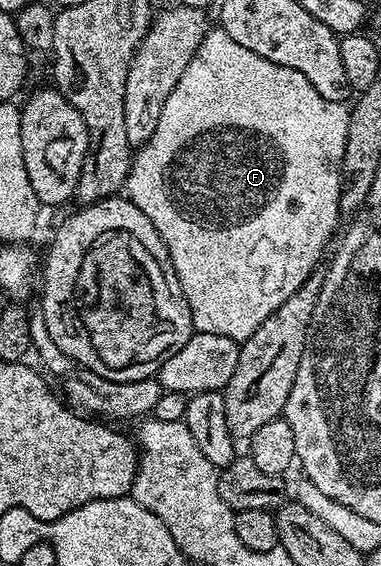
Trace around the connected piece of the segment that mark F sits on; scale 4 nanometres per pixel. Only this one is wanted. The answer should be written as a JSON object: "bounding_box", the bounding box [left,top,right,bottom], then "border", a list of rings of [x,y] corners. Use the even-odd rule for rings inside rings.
{"bounding_box":[124,26,350,342],"border":[[[220,26],[206,33],[189,65],[183,70],[178,84],[167,98],[154,134],[146,144],[136,149],[124,187],[129,201],[139,206],[139,210],[143,210],[147,218],[151,218],[155,230],[159,230],[177,271],[179,286],[187,298],[189,309],[193,311],[193,326],[196,331],[219,334],[238,342],[246,340],[285,299],[303,286],[304,280],[322,263],[321,255],[339,224],[341,163],[344,144],[347,142],[349,113],[350,109],[345,104],[326,102],[319,90],[315,90],[315,86],[311,86],[311,82],[307,82],[307,78],[299,74],[299,70],[291,70],[287,66],[267,62],[267,58],[259,58],[259,54],[251,54],[247,46],[239,46],[239,42],[235,42],[235,38],[228,36]]]}

